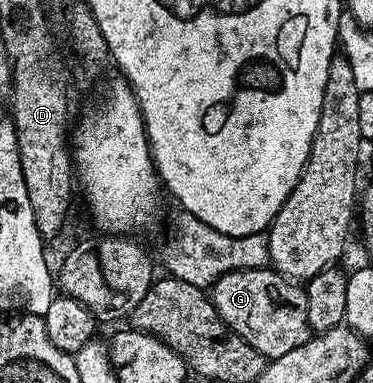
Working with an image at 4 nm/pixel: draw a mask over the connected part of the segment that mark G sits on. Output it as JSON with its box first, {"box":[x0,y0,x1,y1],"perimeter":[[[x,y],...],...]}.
{"box":[210,268,313,360],"perimeter":[[[261,268],[221,274],[210,287],[210,297],[220,319],[266,360],[286,356],[286,352],[313,337],[313,330],[307,323],[305,287],[277,270]]]}

